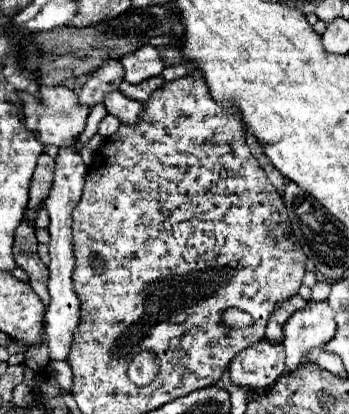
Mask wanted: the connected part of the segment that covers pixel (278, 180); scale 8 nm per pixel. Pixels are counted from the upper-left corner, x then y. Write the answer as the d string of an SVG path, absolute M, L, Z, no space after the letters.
M274 166L264 168L264 172L266 172L266 176L270 178L270 182L276 186L276 190L278 190L278 192L282 192L282 190L284 190L284 184L286 184L288 180L286 180L286 178L284 178L284 176L274 168Z

